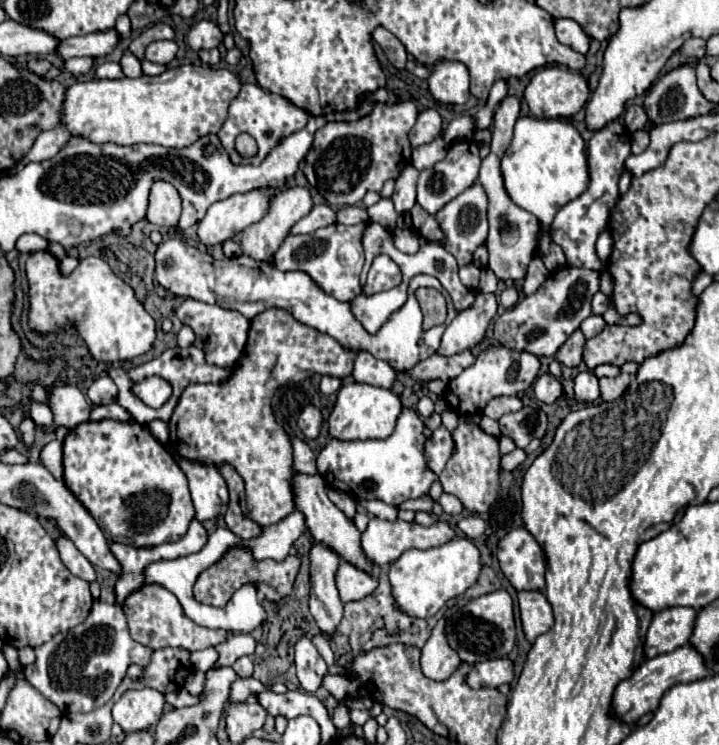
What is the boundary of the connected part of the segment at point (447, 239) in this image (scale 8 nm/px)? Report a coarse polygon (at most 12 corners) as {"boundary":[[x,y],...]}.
{"boundary":[[476,181],[434,217],[460,267],[486,241],[486,193]]}

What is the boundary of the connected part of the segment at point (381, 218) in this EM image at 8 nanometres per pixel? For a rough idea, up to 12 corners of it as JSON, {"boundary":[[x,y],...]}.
{"boundary":[[392,199],[368,207],[370,221],[388,231],[396,227],[398,213]]}

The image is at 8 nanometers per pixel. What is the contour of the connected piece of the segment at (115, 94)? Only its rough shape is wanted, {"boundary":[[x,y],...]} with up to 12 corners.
{"boundary":[[202,65],[68,87],[94,143],[188,147],[218,133],[240,77]]}

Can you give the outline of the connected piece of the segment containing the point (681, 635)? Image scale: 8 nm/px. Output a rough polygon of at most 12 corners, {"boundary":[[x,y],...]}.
{"boundary":[[692,607],[656,613],[646,633],[646,659],[686,645]]}

